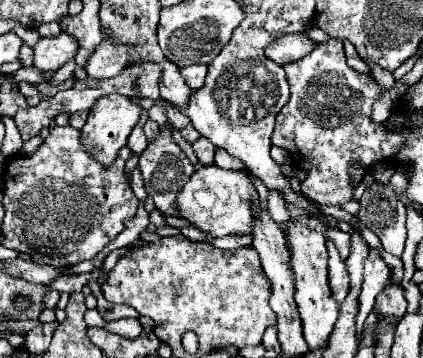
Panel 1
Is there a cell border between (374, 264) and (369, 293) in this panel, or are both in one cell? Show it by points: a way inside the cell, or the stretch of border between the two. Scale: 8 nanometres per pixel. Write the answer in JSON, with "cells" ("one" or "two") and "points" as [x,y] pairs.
{"cells":"one","points":[[374,278]]}

